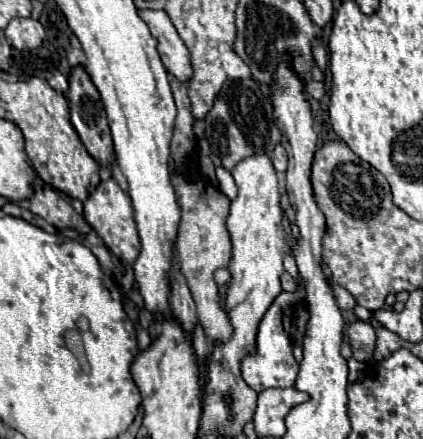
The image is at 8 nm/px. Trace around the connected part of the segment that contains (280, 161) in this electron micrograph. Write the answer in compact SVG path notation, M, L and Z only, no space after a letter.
M278 144L272 152L272 164L276 168L276 172L284 172L286 166L288 166L288 156L286 156L286 150Z

